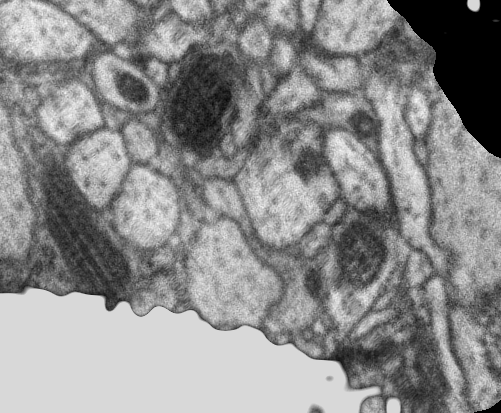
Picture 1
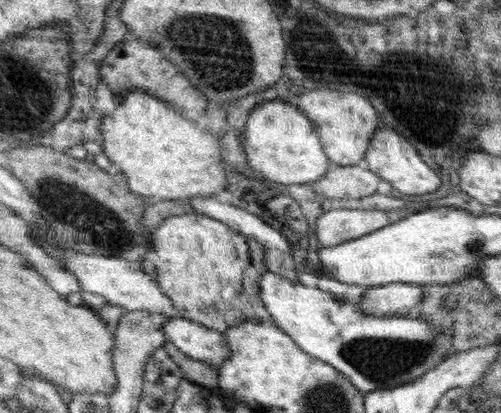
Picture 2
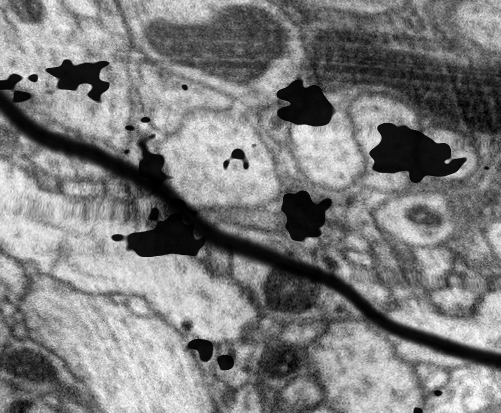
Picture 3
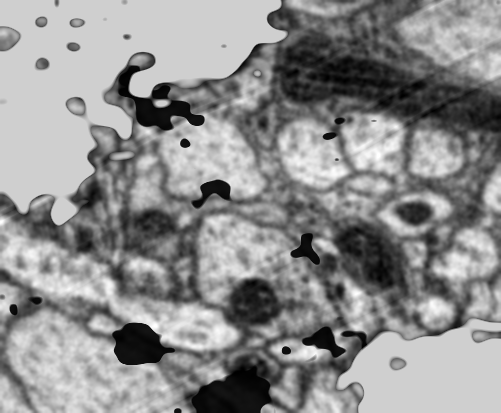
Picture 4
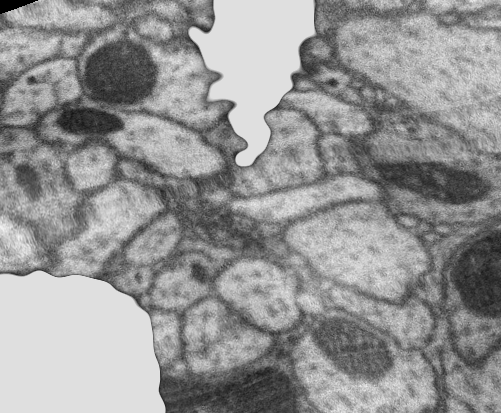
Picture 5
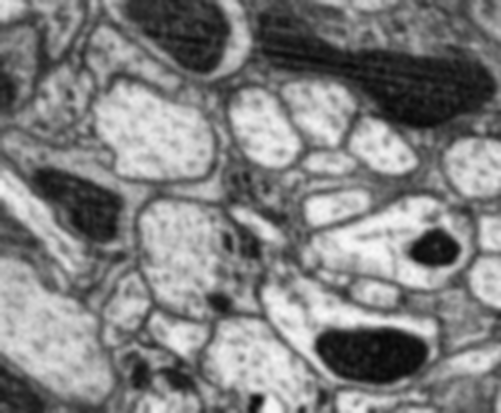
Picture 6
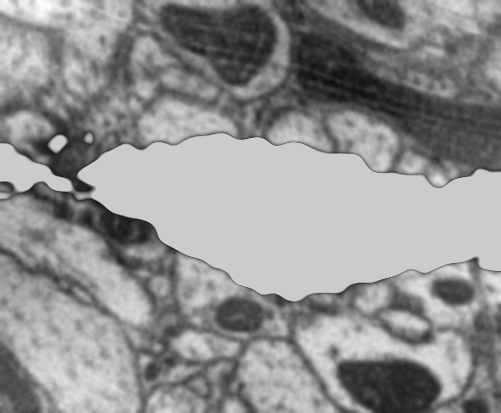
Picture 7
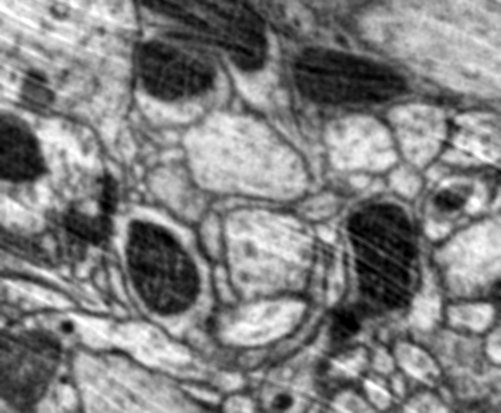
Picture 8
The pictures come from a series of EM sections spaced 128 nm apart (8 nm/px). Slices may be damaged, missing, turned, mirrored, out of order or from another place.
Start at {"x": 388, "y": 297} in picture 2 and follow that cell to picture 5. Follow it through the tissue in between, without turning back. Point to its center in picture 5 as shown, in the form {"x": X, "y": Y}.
{"x": 92, "y": 165}

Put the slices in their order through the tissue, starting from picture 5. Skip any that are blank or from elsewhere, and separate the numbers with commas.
5, 2, 6, 7, 3, 4, 1, 8

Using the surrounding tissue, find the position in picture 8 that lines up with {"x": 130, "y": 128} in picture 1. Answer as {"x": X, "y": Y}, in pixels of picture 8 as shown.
{"x": 410, "y": 176}

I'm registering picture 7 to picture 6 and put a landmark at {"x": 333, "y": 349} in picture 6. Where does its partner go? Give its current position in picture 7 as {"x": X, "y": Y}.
{"x": 346, "y": 372}

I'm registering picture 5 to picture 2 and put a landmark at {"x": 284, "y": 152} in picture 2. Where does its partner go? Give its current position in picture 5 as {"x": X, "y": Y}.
{"x": 247, "y": 289}

